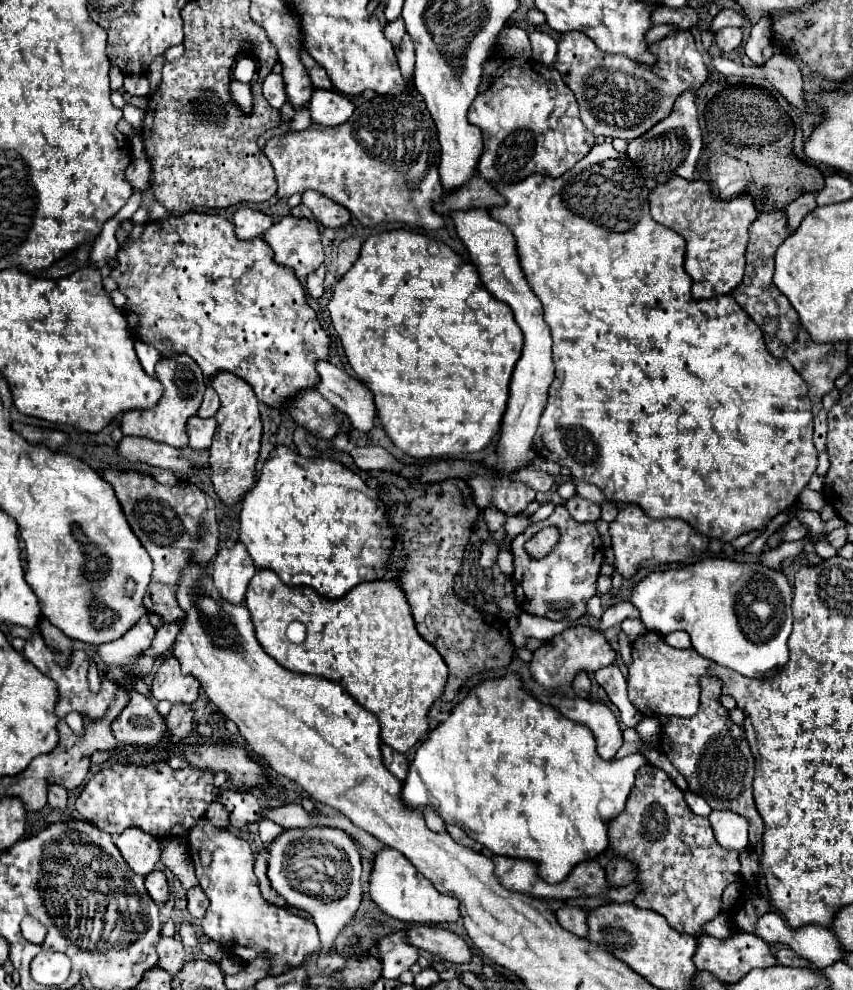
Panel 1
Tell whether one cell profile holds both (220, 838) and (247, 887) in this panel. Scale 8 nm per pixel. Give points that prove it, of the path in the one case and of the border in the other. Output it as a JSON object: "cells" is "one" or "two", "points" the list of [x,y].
{"cells":"one","points":[[243,883]]}

